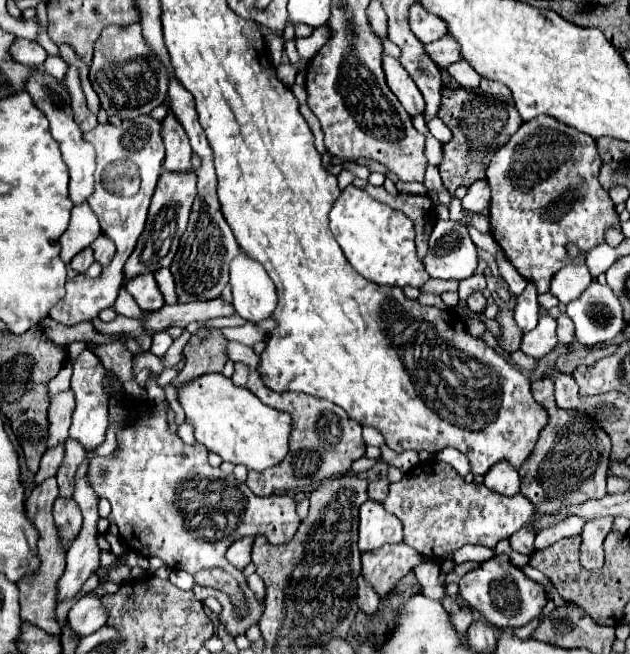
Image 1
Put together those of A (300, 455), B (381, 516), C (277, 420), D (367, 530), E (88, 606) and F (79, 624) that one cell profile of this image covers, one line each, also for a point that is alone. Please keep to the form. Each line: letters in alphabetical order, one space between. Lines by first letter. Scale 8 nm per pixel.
A
B D
C
E F

